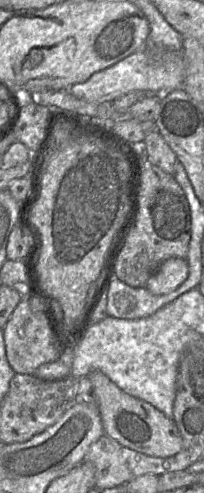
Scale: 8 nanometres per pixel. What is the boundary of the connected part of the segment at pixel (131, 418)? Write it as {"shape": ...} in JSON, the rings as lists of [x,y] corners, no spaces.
{"shape":[[[92,371],[87,377],[94,389],[104,434],[124,447],[153,457],[170,457],[181,450],[182,439],[173,419],[150,403],[125,393],[101,371]]]}

